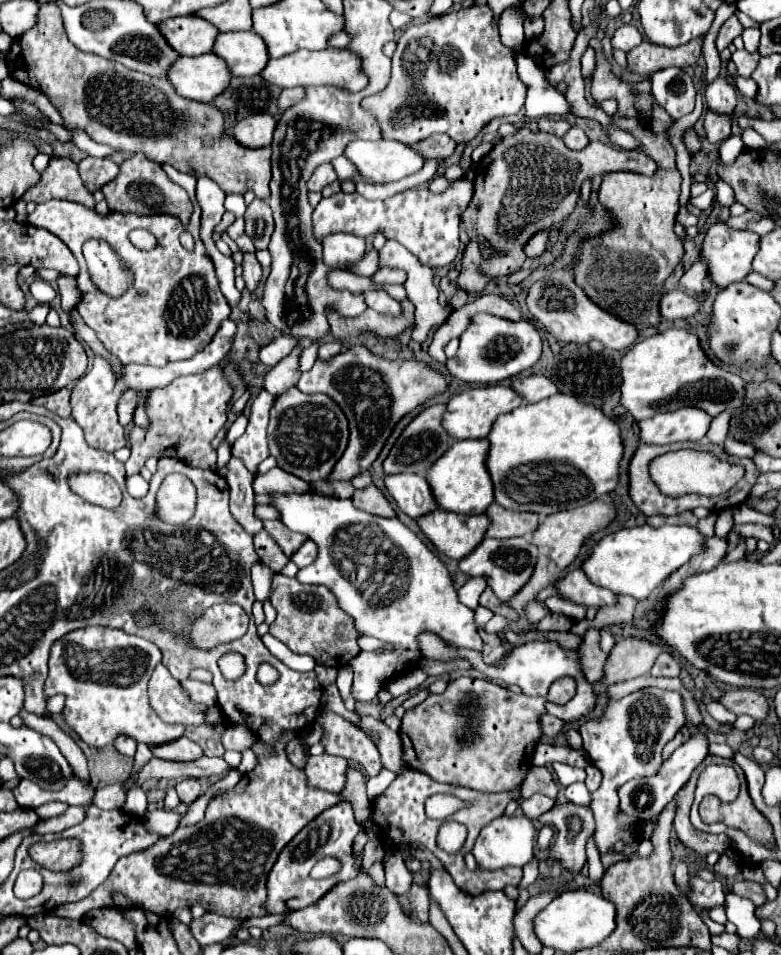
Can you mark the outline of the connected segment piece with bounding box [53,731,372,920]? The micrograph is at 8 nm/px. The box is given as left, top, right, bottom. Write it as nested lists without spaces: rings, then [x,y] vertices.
[[[284,731],[274,745],[256,741],[252,745],[252,751],[258,757],[256,767],[242,775],[240,783],[232,791],[218,795],[208,805],[202,821],[180,827],[170,837],[160,839],[160,843],[118,859],[110,877],[88,899],[60,905],[54,910],[54,915],[81,920],[90,909],[112,907],[112,895],[116,891],[126,895],[136,907],[144,907],[160,915],[172,915],[178,907],[192,905],[202,905],[210,913],[224,917],[246,919],[268,915],[264,909],[268,873],[284,845],[306,823],[310,823],[320,811],[340,801],[352,801],[359,823],[367,823],[372,814],[366,793],[366,779],[354,767],[348,767],[346,787],[340,794],[310,787],[304,769],[294,767],[286,757],[286,743],[294,737],[294,731]]]

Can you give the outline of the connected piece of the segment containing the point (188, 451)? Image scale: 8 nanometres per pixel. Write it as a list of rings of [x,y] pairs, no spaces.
[[[212,367],[200,375],[184,375],[174,379],[162,389],[152,389],[148,395],[148,417],[150,427],[134,427],[130,431],[132,455],[124,463],[126,475],[134,475],[144,467],[148,457],[174,457],[200,469],[216,469],[216,451],[210,441],[224,427],[228,405],[232,397],[232,387],[224,379],[222,367]]]

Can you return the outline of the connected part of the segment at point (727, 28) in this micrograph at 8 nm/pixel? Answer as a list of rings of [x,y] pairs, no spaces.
[[[732,15],[730,19],[726,19],[724,25],[722,25],[720,31],[718,31],[718,37],[716,37],[716,47],[718,47],[718,51],[722,51],[724,47],[728,47],[734,37],[742,35],[742,31],[744,31],[744,29],[742,29],[740,21],[736,19],[736,15]]]

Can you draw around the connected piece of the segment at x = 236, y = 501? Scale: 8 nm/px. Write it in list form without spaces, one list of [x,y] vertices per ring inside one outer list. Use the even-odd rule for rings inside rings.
[[[230,457],[226,469],[226,481],[230,485],[230,513],[238,523],[242,523],[246,531],[252,531],[252,535],[256,535],[262,529],[262,519],[254,515],[254,475],[236,457]]]

